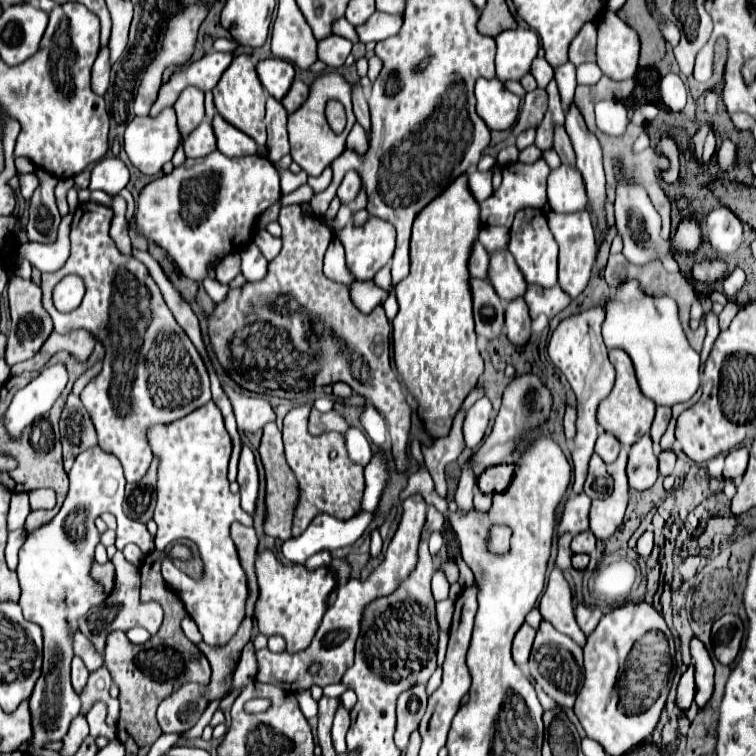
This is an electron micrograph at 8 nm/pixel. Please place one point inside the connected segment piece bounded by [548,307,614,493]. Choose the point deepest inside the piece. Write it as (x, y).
(576, 348)

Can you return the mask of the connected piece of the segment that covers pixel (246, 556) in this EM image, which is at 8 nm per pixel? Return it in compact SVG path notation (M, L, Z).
M234 523L230 527L232 531L232 541L236 545L236 551L238 551L238 559L240 559L240 565L246 573L246 583L248 583L248 599L246 599L246 615L252 615L254 613L254 603L256 603L256 593L258 593L258 583L256 583L256 573L254 573L254 557L256 557L256 551L258 551L258 537L254 533L252 527L244 527L240 523Z

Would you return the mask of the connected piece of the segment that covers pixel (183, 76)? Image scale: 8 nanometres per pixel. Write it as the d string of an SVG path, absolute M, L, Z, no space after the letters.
M208 53L202 59L190 63L188 67L182 67L180 71L176 71L170 81L166 85L162 85L156 103L150 109L150 117L156 117L164 107L172 107L174 101L178 99L178 95L194 85L202 91L210 91L216 87L218 79L222 77L222 73L226 71L226 67L232 63L232 55L230 53Z

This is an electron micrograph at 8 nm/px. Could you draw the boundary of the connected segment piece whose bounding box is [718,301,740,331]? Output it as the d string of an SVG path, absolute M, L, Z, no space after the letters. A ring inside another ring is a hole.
M728 301L728 305L722 309L722 313L718 315L720 317L720 329L724 331L724 329L728 329L728 325L730 325L730 321L734 319L734 315L738 313L738 305L734 303L734 301Z

